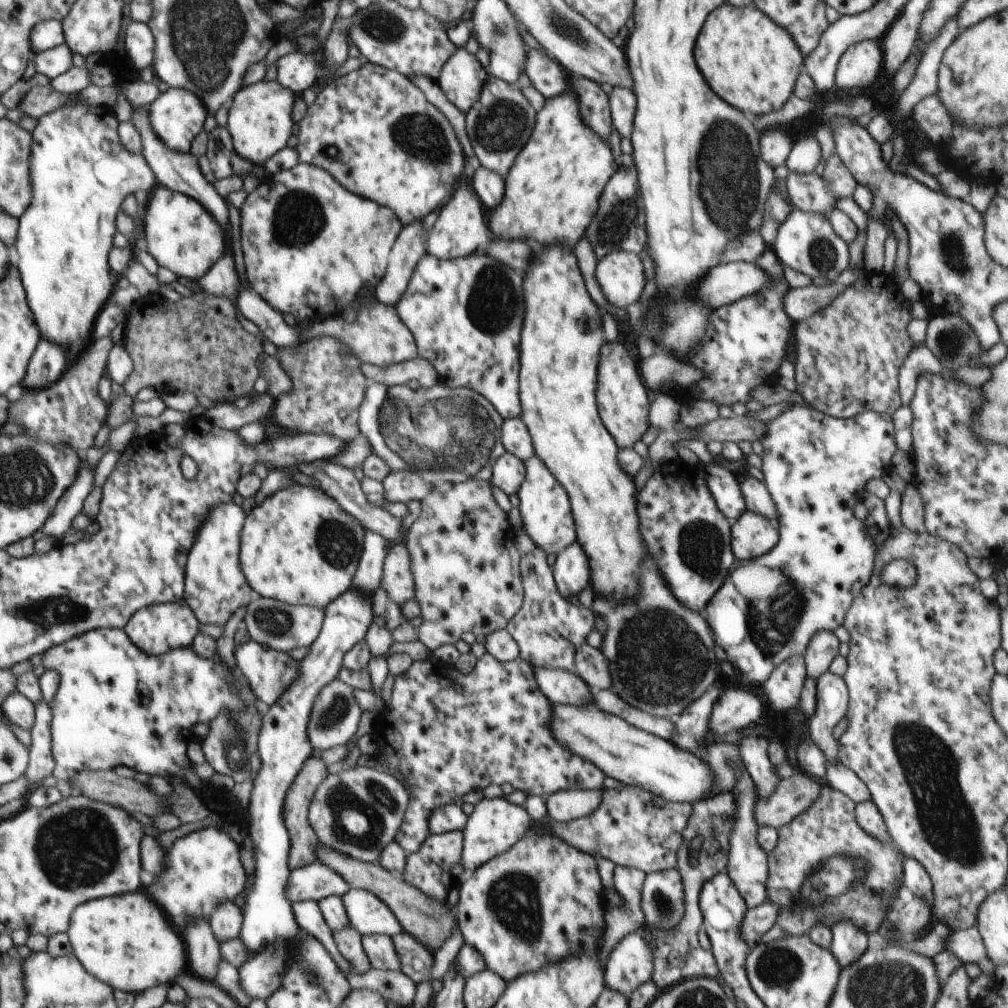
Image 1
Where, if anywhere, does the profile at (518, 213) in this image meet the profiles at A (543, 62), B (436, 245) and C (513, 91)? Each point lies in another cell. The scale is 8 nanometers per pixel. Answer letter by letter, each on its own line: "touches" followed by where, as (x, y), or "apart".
A: touches (556, 95)
B: touches (490, 231)
C: touches (524, 145)

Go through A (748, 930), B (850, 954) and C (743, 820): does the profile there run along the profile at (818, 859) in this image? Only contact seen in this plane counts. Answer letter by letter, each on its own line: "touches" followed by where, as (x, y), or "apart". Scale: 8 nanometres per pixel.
A: touches (775, 919)
B: touches (851, 923)
C: touches (766, 877)

